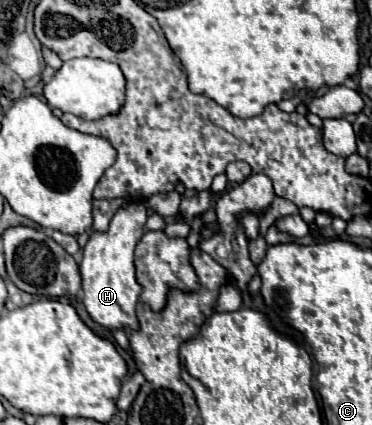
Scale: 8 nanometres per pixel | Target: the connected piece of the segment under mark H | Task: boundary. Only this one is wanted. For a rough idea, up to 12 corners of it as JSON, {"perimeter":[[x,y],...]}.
{"perimeter":[[121,207],[91,233],[83,305],[101,327],[137,329],[133,251],[147,207]]}

